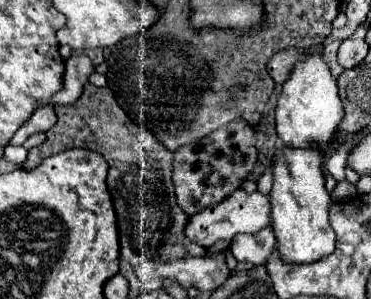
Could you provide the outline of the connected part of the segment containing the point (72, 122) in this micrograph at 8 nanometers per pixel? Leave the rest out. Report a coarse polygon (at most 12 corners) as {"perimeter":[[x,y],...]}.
{"perimeter":[[87,84],[23,170],[87,148],[109,164],[121,258],[203,256],[173,154]]}

